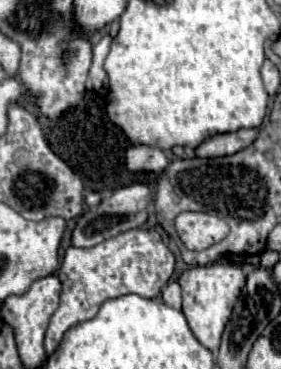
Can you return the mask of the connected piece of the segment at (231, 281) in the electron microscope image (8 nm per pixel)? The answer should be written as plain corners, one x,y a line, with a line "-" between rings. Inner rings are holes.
214,263
208,267
190,267
180,277
178,283
182,287
182,311
186,315
186,321
196,335
196,339
208,347
212,353
220,347
222,331
232,315
232,307
246,285
246,277
236,263

